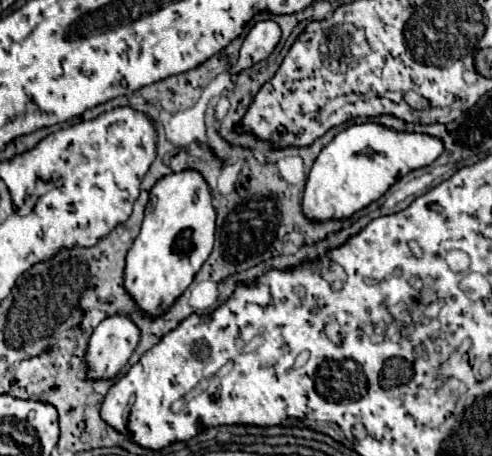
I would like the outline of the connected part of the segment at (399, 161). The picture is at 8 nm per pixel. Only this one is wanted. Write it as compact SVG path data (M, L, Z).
M365 122L365 124L353 124L339 132L317 156L309 176L307 176L307 186L303 192L303 212L311 220L329 220L329 218L339 218L345 220L357 210L365 208L373 200L381 198L403 174L409 174L415 168L423 168L433 164L439 154L443 152L443 142L441 138L429 136L429 134L417 134L417 132L397 132L393 128L375 124L375 122Z

